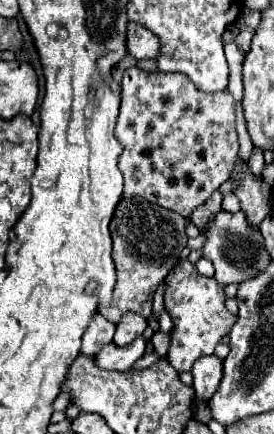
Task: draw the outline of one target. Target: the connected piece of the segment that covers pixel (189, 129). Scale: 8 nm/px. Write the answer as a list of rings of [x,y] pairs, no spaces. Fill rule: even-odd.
[[[137,65],[125,69],[121,85],[123,99],[115,135],[125,147],[119,159],[119,169],[125,179],[125,197],[141,197],[189,219],[191,213],[199,205],[207,203],[219,189],[219,185],[225,183],[233,173],[239,153],[239,141],[235,129],[235,101],[231,93],[203,93],[195,89],[193,81],[183,73],[149,73],[141,71]]]

